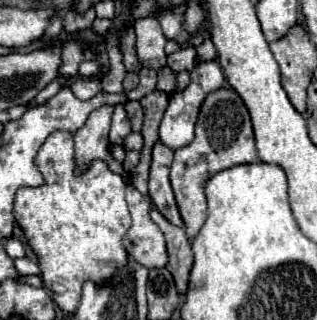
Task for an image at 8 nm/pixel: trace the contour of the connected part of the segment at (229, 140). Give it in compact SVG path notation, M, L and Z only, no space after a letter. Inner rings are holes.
M220 87L212 91L200 107L194 141L174 151L174 163L170 171L170 183L172 183L176 203L180 207L182 219L186 223L186 233L190 239L200 231L208 215L206 195L204 195L206 181L222 169L242 165L242 163L254 163L254 161L258 161L256 145L254 145L254 131L252 131L250 115L242 97L232 87ZM210 137L214 137L214 147L212 147Z

